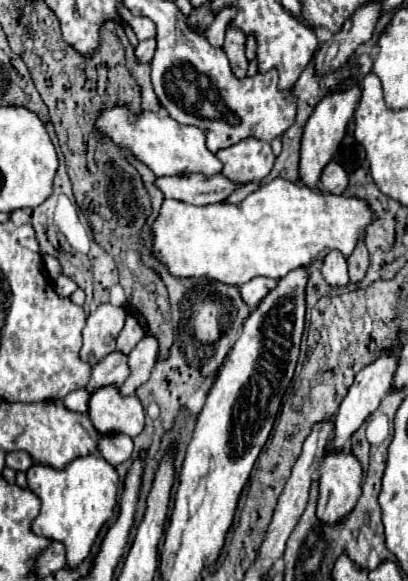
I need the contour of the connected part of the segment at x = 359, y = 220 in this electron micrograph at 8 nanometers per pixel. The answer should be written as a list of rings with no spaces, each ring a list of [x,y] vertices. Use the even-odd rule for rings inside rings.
[[[273,179],[271,183],[267,185],[261,185],[259,191],[247,195],[241,203],[237,205],[231,205],[231,203],[211,203],[211,205],[189,205],[189,203],[183,203],[183,201],[177,201],[177,199],[165,199],[161,209],[159,209],[159,215],[157,219],[153,221],[151,225],[151,235],[153,235],[153,255],[159,255],[159,259],[163,259],[163,263],[167,263],[167,269],[171,271],[171,275],[179,275],[179,277],[209,277],[209,279],[215,279],[215,281],[221,281],[221,283],[227,283],[227,285],[243,285],[247,281],[251,281],[253,277],[271,277],[271,279],[281,279],[283,275],[287,275],[289,271],[301,267],[301,265],[311,265],[311,263],[317,263],[317,261],[323,261],[323,257],[331,251],[331,249],[339,249],[345,257],[351,255],[351,251],[355,249],[355,243],[359,237],[363,237],[365,233],[365,227],[373,221],[373,213],[371,209],[367,207],[365,201],[361,199],[349,199],[349,197],[341,197],[341,195],[331,195],[331,193],[321,193],[321,191],[315,191],[315,189],[309,189],[307,185],[303,183],[291,183],[287,179]]]

